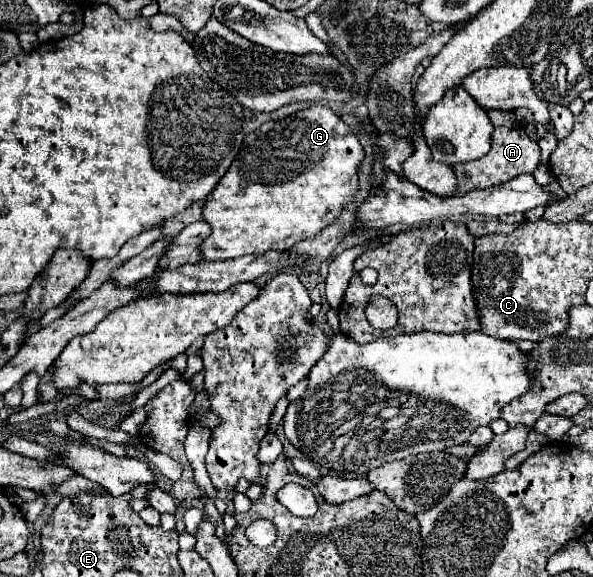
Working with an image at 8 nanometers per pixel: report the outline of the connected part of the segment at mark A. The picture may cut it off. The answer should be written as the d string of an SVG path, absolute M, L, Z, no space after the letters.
M504 126L496 128L492 134L492 150L484 158L454 166L454 174L458 174L458 194L462 196L462 194L468 194L470 190L484 190L490 186L498 186L524 172L532 174L538 162L540 162L540 148L536 142L532 142L526 136L522 126L518 126L516 130L508 130Z

